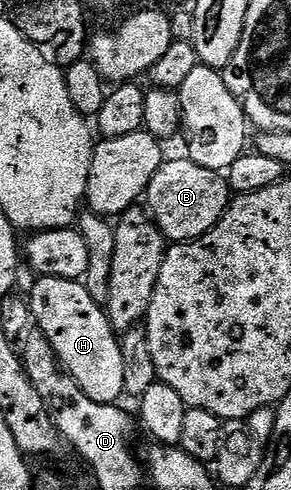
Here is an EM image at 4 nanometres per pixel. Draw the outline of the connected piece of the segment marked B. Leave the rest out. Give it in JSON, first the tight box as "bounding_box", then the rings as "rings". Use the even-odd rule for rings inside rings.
{"bounding_box":[145,158,233,242],"rings":[[[186,158],[168,159],[159,167],[157,174],[153,174],[153,182],[149,182],[145,208],[168,241],[186,242],[201,238],[214,228],[232,199],[233,193],[220,173],[197,166],[197,162]]]}

